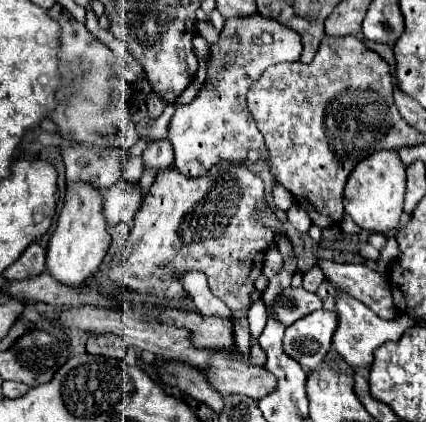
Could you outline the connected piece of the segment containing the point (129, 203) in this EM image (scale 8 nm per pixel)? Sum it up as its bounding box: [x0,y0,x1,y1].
[103,179,141,227]

